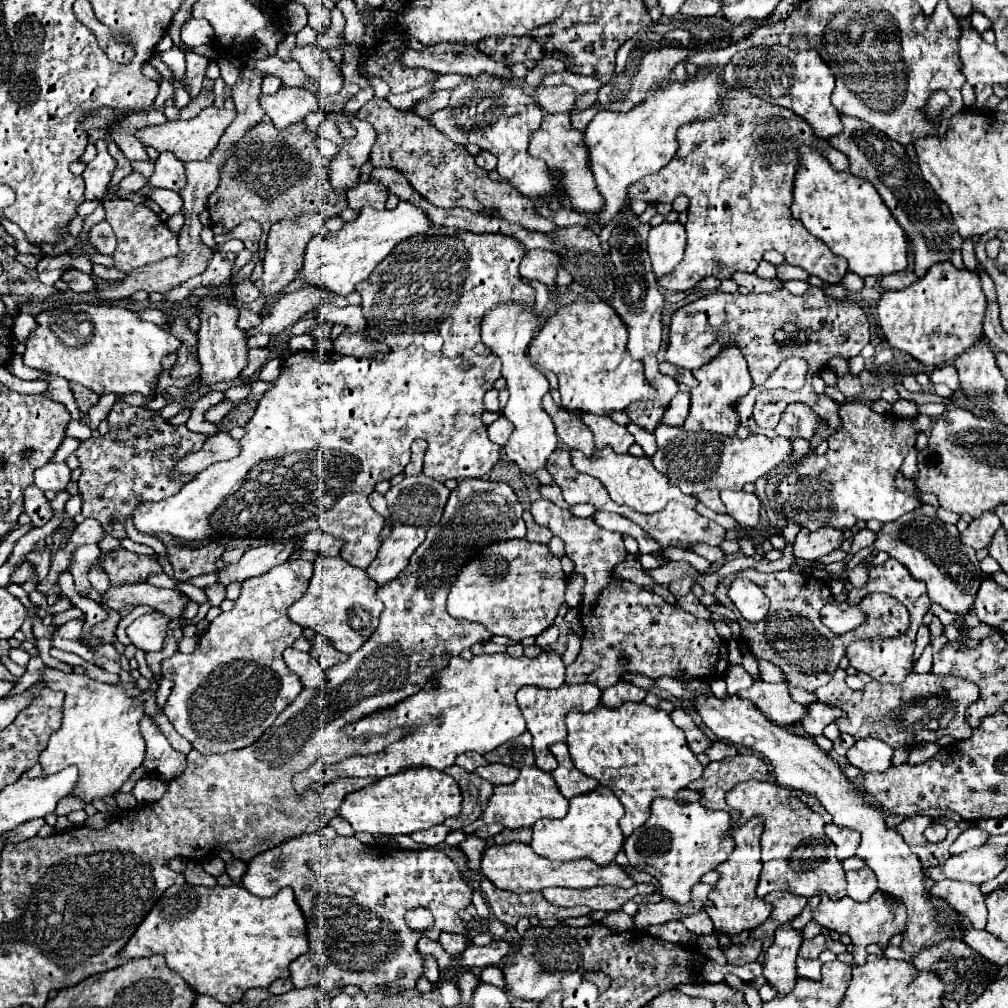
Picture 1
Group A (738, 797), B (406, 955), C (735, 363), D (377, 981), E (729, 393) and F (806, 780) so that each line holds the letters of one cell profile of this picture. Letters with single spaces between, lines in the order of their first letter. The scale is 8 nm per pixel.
A
B D
C E
F

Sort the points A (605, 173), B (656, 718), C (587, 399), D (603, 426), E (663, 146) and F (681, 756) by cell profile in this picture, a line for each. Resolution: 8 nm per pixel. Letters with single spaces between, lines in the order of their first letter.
A E
B F
C
D

